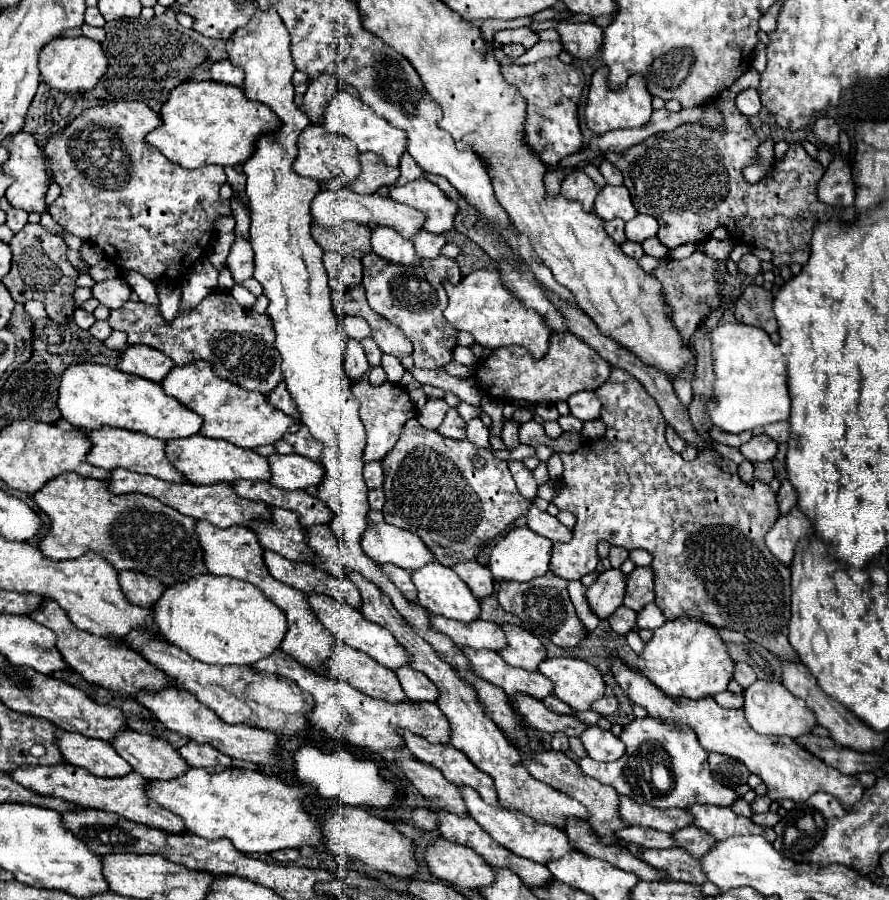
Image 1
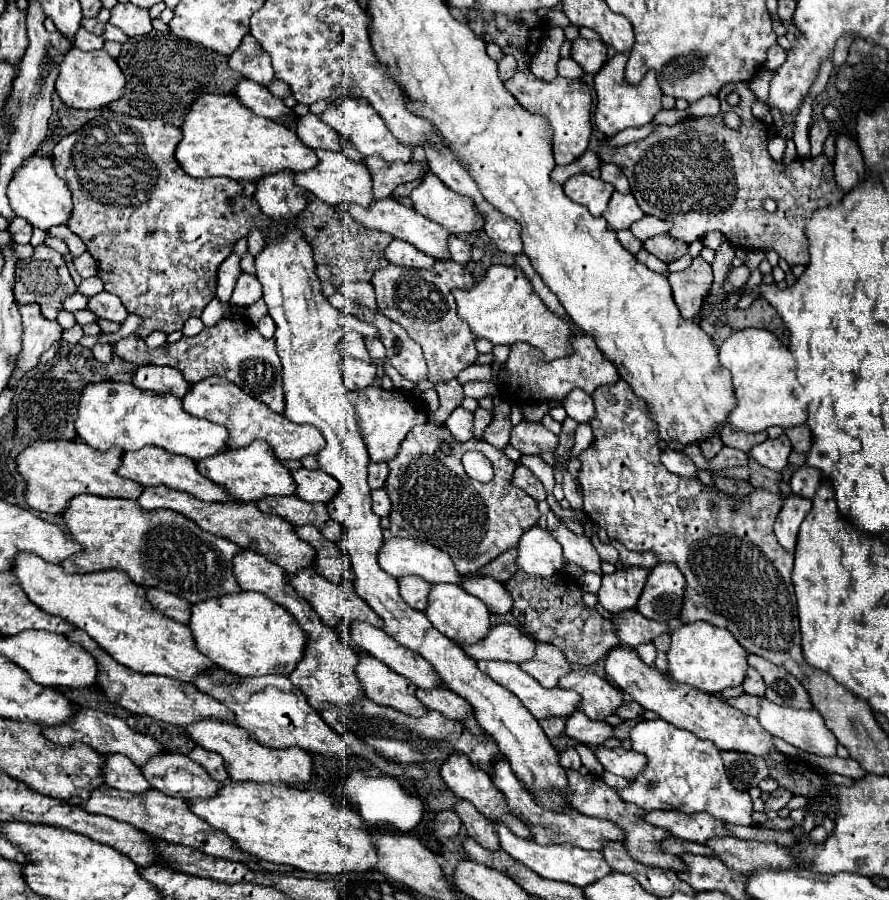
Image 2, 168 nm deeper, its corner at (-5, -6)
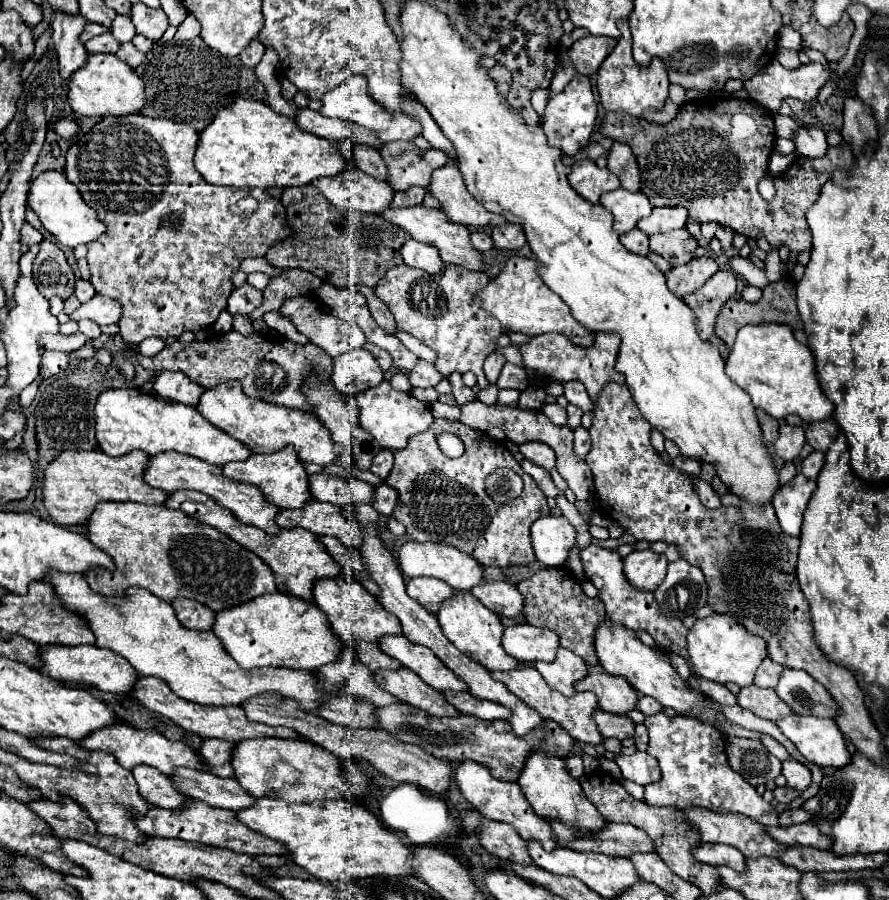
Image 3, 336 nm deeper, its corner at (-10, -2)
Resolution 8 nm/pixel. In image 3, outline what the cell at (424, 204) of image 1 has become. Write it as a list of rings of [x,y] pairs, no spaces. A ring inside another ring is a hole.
[[[448,163],[432,173],[428,193],[440,201],[440,209],[452,223],[460,223],[466,227],[496,227],[506,223],[502,215],[490,213],[482,203],[472,199],[456,163]]]

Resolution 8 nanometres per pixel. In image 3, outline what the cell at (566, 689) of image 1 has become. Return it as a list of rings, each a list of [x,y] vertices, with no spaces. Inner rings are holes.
[[[588,673],[576,683],[576,691],[592,691],[598,697],[598,707],[606,713],[624,715],[636,707],[638,695],[622,677],[612,677],[608,673]]]

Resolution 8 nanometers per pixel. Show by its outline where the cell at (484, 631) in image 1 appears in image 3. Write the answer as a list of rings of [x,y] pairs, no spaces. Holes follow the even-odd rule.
[[[528,623],[506,627],[502,635],[504,651],[520,663],[552,661],[558,645],[558,635],[554,631],[532,627]]]

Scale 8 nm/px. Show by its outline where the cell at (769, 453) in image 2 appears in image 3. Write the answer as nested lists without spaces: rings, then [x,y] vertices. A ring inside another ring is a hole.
[[[782,425],[780,435],[774,443],[774,451],[780,459],[792,461],[800,455],[802,445],[804,445],[804,429],[802,427],[792,427],[792,425]]]

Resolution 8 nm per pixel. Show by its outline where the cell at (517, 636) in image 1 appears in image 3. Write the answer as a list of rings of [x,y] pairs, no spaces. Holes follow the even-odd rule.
[[[558,647],[558,653],[556,653],[556,659],[552,663],[544,663],[544,661],[534,661],[532,663],[540,675],[546,679],[546,683],[560,691],[562,695],[574,695],[574,683],[578,679],[582,679],[588,669],[586,669],[586,663],[572,651],[564,649],[564,647]]]

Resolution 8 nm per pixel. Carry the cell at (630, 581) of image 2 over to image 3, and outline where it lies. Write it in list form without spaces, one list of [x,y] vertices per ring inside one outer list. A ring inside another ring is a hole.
[[[650,549],[634,551],[624,557],[624,575],[638,591],[654,591],[666,577],[668,561]]]

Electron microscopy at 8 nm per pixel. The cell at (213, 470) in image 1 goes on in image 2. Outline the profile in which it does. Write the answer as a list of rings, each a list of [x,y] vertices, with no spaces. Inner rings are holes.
[[[265,441],[251,443],[245,449],[231,449],[227,451],[227,455],[215,455],[215,459],[203,459],[203,463],[197,463],[197,469],[213,483],[223,485],[227,493],[231,493],[231,497],[239,501],[257,503],[259,499],[271,495],[293,495],[297,487],[293,477],[289,475],[289,469],[281,465],[281,461],[273,455],[273,449]]]

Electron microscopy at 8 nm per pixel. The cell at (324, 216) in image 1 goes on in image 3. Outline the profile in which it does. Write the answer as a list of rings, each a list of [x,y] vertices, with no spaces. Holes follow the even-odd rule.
[[[388,207],[380,213],[380,217],[384,217],[386,221],[398,225],[400,229],[408,231],[412,235],[412,239],[434,245],[440,251],[440,259],[446,265],[462,265],[466,269],[472,271],[482,271],[482,255],[472,247],[470,243],[470,231],[464,225],[458,223],[450,223],[446,219],[446,215],[440,209],[430,209],[430,207]]]

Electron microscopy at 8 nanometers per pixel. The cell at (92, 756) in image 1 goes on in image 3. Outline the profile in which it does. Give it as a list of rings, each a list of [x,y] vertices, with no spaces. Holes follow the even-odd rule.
[[[140,765],[140,767],[134,767],[132,773],[134,773],[134,779],[136,779],[136,783],[138,783],[140,795],[142,795],[148,803],[158,805],[158,807],[166,807],[166,809],[178,809],[178,807],[186,801],[186,797],[180,795],[180,793],[170,785],[168,775],[156,771],[154,767]]]

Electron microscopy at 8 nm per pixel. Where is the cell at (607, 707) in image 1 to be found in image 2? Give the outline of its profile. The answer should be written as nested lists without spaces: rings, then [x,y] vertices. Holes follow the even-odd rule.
[[[629,701],[629,703],[623,703],[623,705],[617,709],[617,715],[619,715],[621,719],[637,719],[637,717],[643,715],[643,711],[645,711],[645,709],[643,709],[639,703]]]

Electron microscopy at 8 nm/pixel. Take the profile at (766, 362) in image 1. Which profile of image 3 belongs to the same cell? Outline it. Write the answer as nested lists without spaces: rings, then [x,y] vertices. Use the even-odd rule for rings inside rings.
[[[764,323],[744,325],[726,359],[726,373],[752,397],[752,405],[762,409],[774,419],[798,415],[804,421],[822,421],[832,415],[834,405],[820,391],[814,357],[807,344],[802,344],[792,335],[786,325]]]

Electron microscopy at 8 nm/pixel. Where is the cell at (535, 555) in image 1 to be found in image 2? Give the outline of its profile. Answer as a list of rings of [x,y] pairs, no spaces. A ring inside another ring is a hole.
[[[539,525],[523,533],[517,551],[519,551],[517,567],[529,575],[549,577],[561,571],[565,563],[561,545],[553,539],[553,535],[547,529]]]

